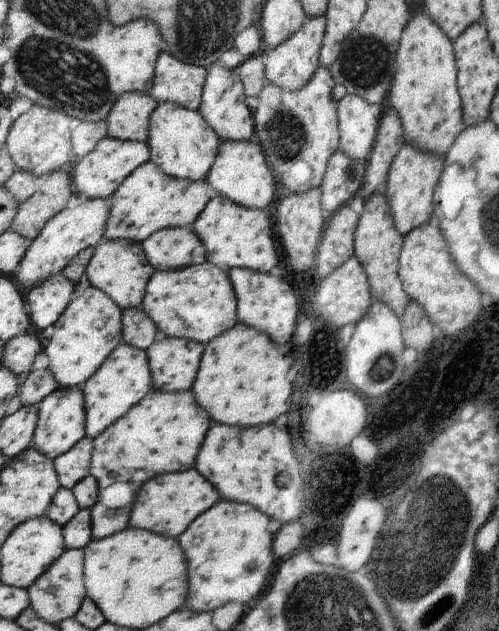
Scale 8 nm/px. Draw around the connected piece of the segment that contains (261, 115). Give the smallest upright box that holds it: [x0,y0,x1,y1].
[254,65,340,193]

